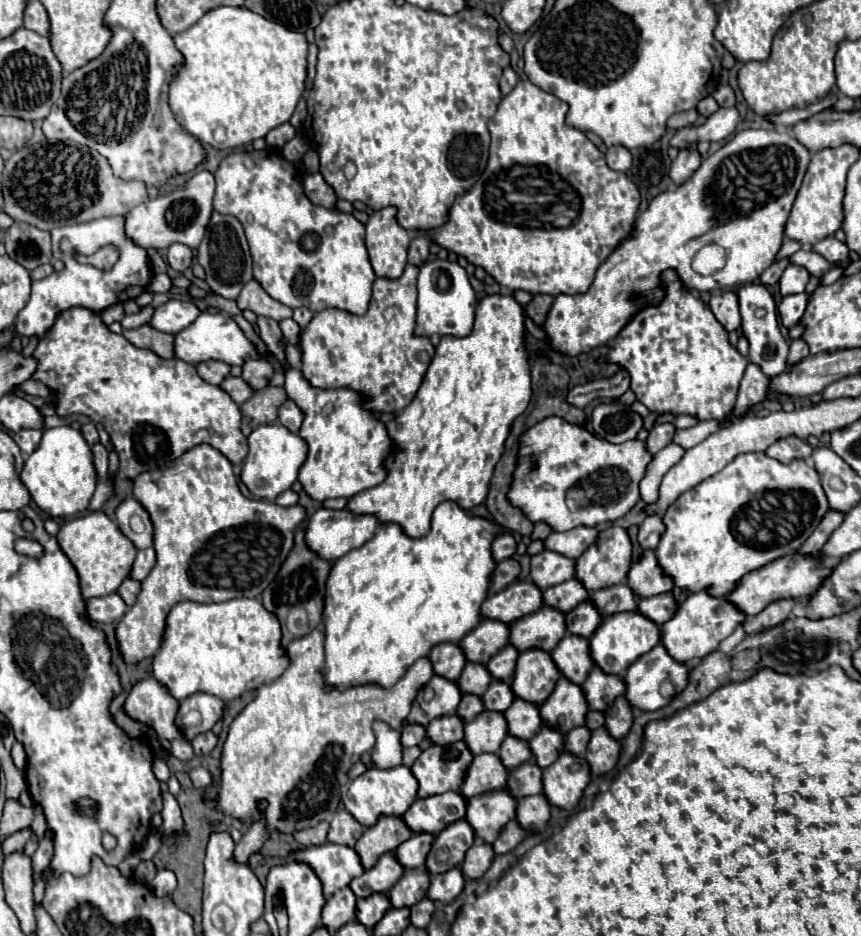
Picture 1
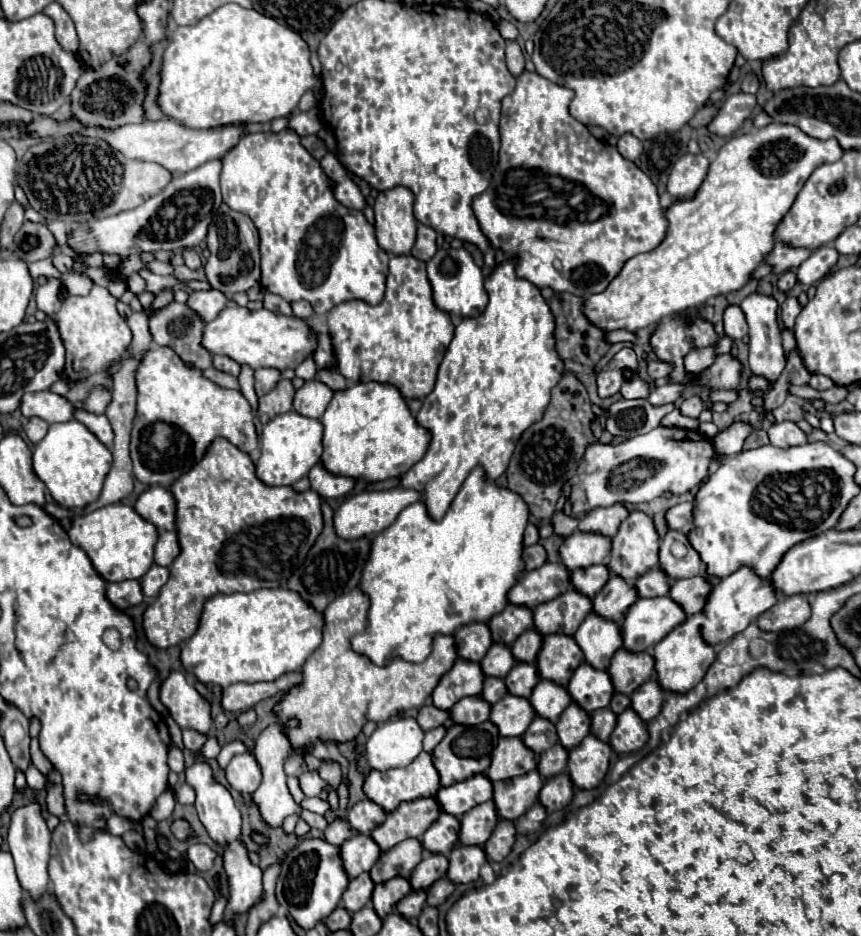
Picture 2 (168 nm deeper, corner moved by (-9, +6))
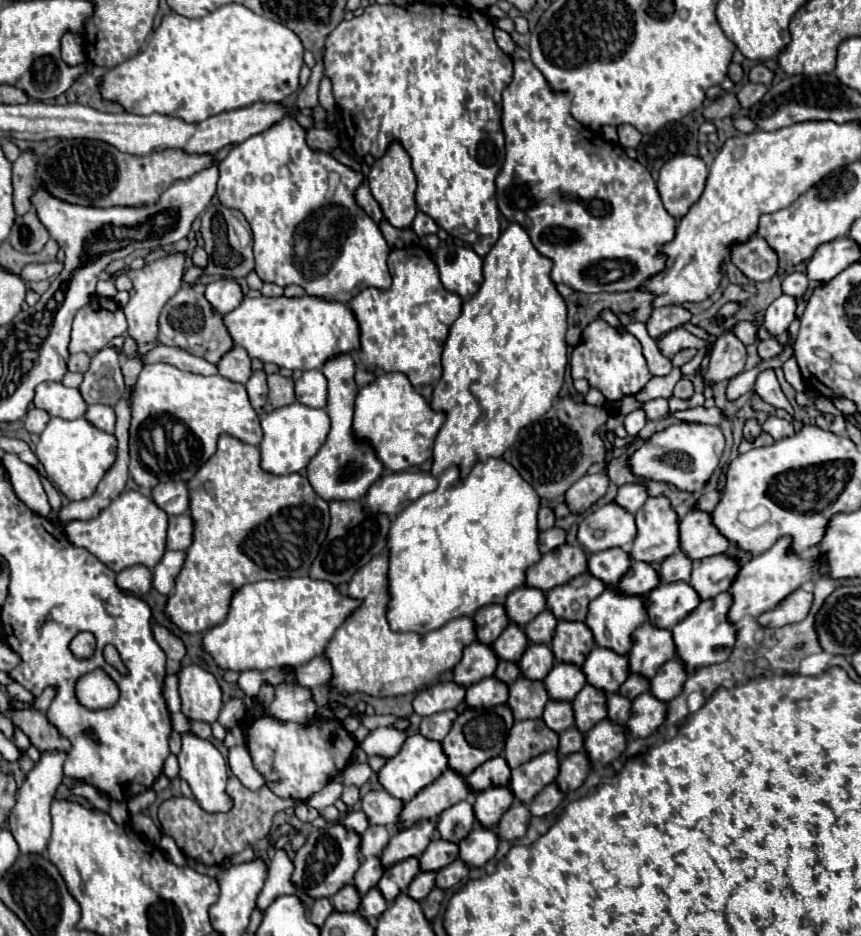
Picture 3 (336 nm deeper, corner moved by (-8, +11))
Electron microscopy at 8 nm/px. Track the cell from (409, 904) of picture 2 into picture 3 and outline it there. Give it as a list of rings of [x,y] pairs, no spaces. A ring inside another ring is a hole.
[[[418,872],[418,874],[422,874],[422,876],[416,876],[412,880],[412,884],[408,886],[408,894],[414,900],[422,902],[428,896],[428,892],[436,886],[436,872]]]

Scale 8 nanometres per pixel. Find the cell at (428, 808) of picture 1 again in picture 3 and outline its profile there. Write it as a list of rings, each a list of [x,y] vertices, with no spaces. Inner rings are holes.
[[[496,756],[492,760],[488,760],[486,764],[478,766],[470,776],[466,776],[468,784],[472,790],[482,792],[486,788],[492,786],[508,786],[510,782],[510,766],[502,756]]]

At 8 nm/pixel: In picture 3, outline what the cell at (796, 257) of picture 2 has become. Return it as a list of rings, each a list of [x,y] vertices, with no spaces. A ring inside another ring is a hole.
[[[758,236],[732,244],[728,258],[746,278],[754,282],[770,280],[778,268],[778,256],[774,256],[774,250]]]

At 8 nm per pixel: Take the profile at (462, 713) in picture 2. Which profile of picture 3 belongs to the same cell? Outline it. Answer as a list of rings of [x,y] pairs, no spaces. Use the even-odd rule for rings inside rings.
[[[488,676],[468,686],[466,692],[466,704],[470,708],[492,708],[504,704],[506,700],[508,700],[508,686],[494,676]]]

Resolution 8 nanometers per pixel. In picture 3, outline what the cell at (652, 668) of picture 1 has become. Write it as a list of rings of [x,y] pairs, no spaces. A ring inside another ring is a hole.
[[[722,592],[714,600],[702,600],[694,612],[690,612],[680,624],[676,624],[672,628],[676,652],[678,652],[678,656],[682,656],[682,660],[686,660],[688,672],[728,660],[728,656],[734,648],[734,642],[736,642],[736,626],[732,622],[728,622],[730,606],[732,606],[732,594]]]

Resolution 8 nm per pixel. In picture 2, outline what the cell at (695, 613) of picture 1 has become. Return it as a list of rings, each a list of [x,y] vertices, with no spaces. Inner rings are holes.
[[[747,567],[737,569],[729,577],[717,581],[707,597],[707,603],[703,607],[705,623],[701,625],[703,641],[709,645],[725,643],[733,635],[741,633],[749,623],[757,621],[757,617],[763,611],[767,611],[769,607],[773,607],[775,601],[777,601],[777,593],[769,587],[769,579],[755,577],[755,573],[751,573],[751,569],[747,569]]]

